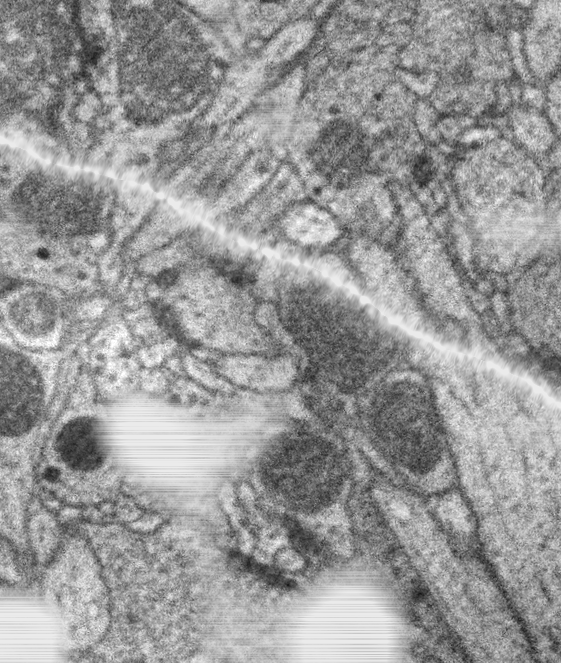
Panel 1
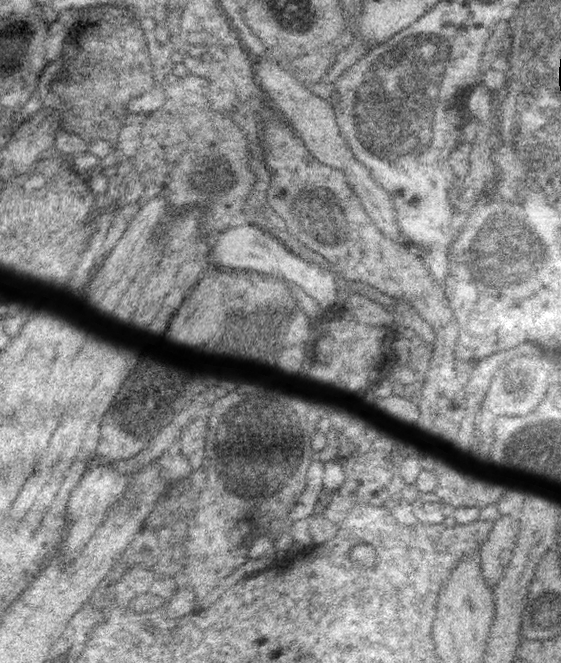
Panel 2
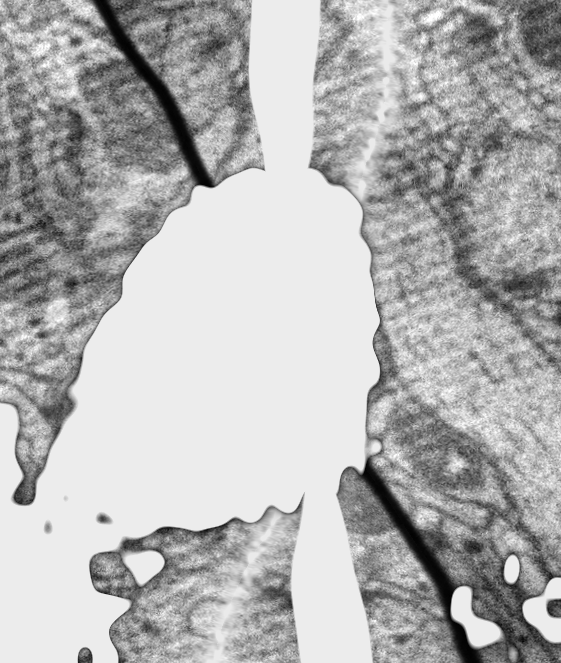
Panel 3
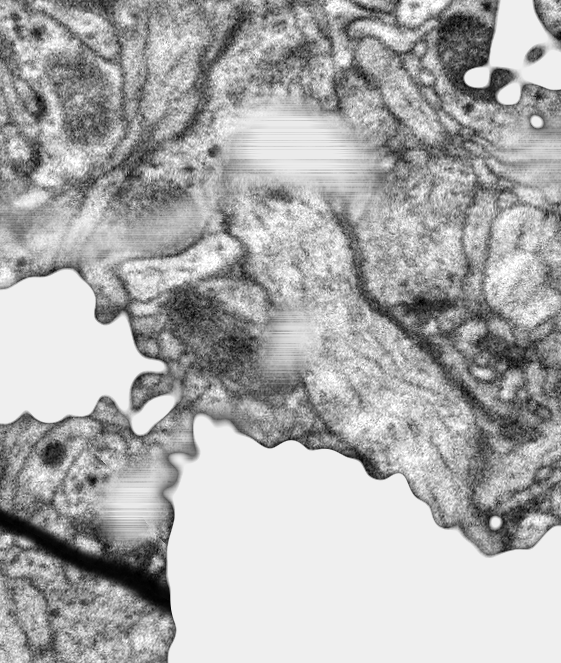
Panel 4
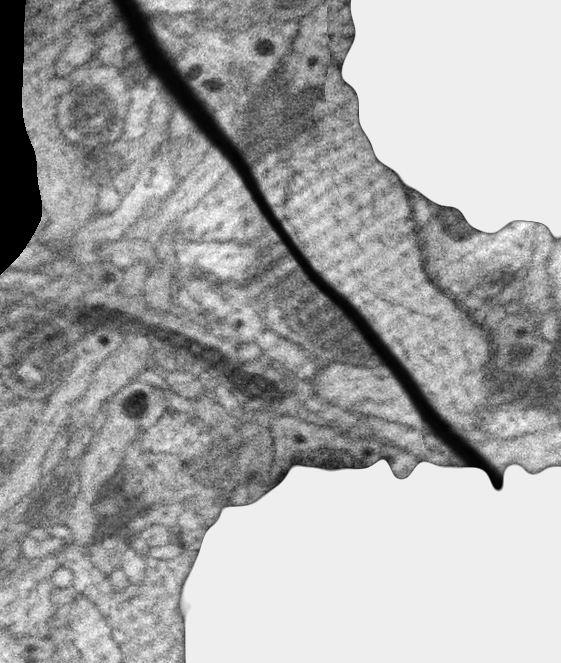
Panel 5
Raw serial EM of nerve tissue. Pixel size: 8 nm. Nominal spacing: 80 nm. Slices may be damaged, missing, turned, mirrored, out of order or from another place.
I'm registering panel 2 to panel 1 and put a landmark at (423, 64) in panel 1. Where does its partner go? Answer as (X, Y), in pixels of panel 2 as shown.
(133, 89)

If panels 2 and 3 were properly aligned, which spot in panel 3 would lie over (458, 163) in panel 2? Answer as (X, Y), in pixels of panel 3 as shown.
(68, 186)

